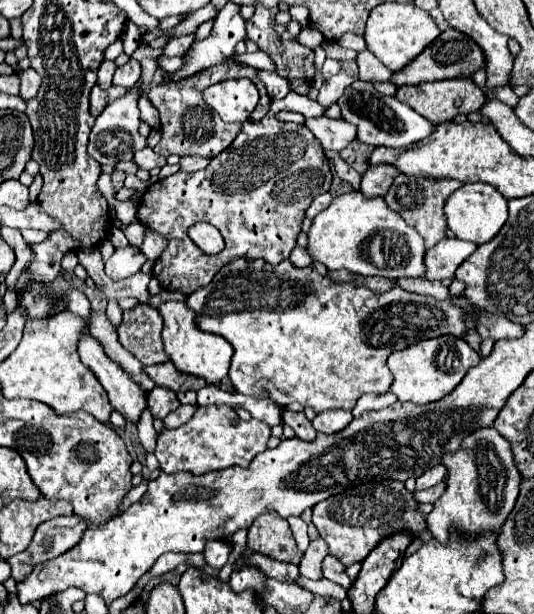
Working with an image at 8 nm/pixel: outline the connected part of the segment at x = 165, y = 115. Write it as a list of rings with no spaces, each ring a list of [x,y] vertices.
[[[232,64],[232,66],[214,66],[214,68],[208,68],[204,72],[198,72],[190,78],[184,78],[180,82],[170,82],[170,84],[160,84],[160,86],[154,86],[148,94],[150,102],[158,108],[160,112],[160,126],[162,126],[162,140],[158,142],[158,146],[154,148],[156,154],[160,156],[170,156],[170,154],[178,154],[178,156],[204,156],[204,158],[214,158],[218,156],[222,150],[226,150],[234,136],[240,132],[240,126],[236,124],[226,124],[220,120],[220,116],[208,108],[208,104],[204,104],[202,100],[202,90],[216,84],[218,80],[226,80],[226,78],[238,78],[238,76],[246,76],[250,80],[256,82],[256,88],[260,90],[260,102],[258,102],[258,108],[256,110],[268,110],[270,108],[270,96],[264,88],[264,84],[254,76],[254,70],[250,72],[248,66],[238,66],[238,64]]]

